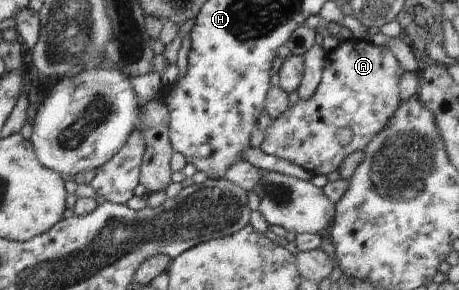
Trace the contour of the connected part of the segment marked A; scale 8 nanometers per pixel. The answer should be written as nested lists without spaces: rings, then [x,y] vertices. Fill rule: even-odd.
[[[350,38],[325,52],[324,66],[321,72],[321,81],[316,92],[307,101],[300,101],[292,108],[282,113],[277,119],[273,119],[272,125],[263,131],[264,141],[260,150],[266,154],[276,155],[282,160],[288,160],[296,166],[300,166],[312,174],[312,176],[330,174],[338,170],[340,163],[348,154],[358,149],[364,150],[376,133],[379,133],[392,113],[399,107],[400,79],[405,73],[398,59],[386,45],[375,45],[369,41],[359,41]],[[342,128],[353,131],[353,140],[346,146],[341,146],[336,139],[336,133]]]

